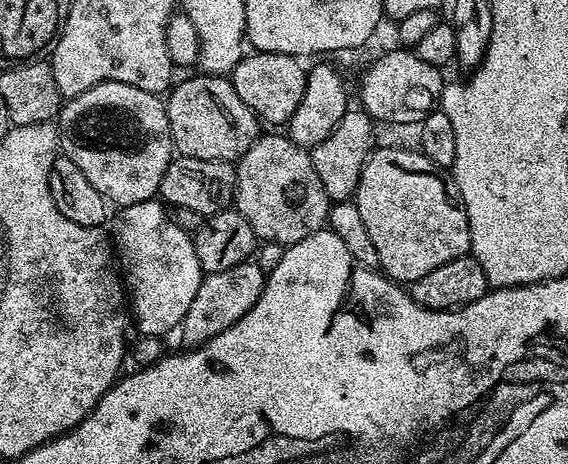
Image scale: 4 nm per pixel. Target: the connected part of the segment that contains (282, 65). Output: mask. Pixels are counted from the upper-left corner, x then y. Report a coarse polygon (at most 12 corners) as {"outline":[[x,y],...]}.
{"outline":[[245,53],[230,81],[269,127],[294,116],[306,66],[291,54]]}

